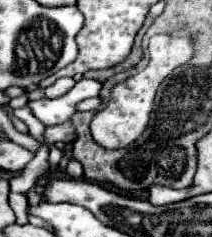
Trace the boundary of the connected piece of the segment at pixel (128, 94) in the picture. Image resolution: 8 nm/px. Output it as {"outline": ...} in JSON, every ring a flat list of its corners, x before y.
{"outline":[[156,34,150,38,148,50,150,50,150,64,146,66,146,70,128,78,126,82,118,84,112,92,112,100,108,102,108,106,104,110,100,110,90,124,94,140,104,148,106,148,106,144,130,144,146,130,146,124,148,124,146,118,148,118,150,110,154,108,154,98,156,98,156,92,158,92,162,80,174,68,186,64,194,56,194,42,188,36]]}

